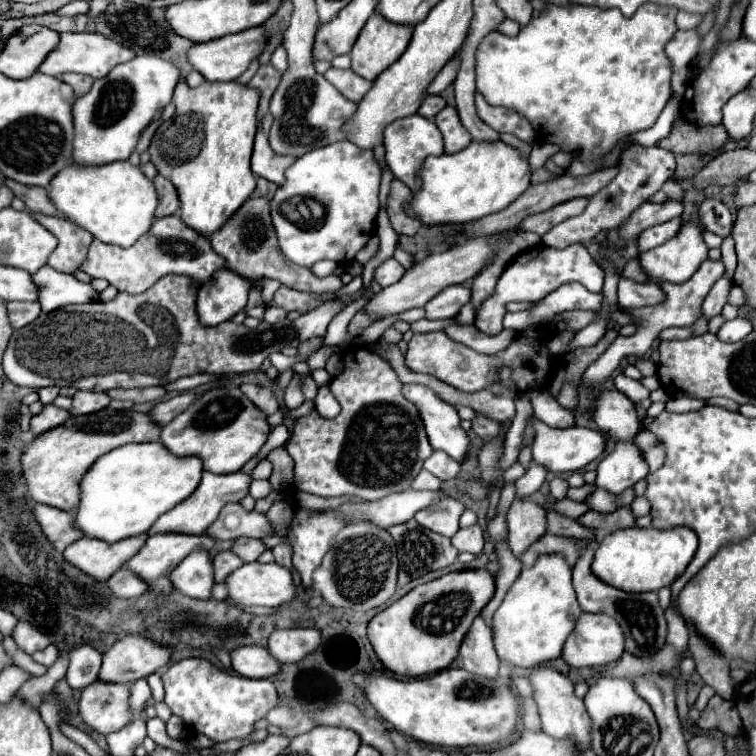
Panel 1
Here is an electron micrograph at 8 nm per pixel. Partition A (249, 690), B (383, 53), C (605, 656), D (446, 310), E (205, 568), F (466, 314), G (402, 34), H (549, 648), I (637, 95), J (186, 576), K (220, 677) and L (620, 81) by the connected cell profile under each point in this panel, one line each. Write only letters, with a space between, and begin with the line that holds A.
A K
B G
C
D
E J
F
H
I L

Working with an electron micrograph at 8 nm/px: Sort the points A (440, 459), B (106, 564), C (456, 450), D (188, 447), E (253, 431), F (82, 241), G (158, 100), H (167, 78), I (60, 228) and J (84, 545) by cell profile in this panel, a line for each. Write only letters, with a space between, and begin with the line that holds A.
A
B J
C
D E
F I
G H

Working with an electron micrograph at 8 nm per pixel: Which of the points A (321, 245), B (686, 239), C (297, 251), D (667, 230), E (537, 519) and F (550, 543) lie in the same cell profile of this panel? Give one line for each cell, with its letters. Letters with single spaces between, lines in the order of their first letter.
A C
B
D
E
F

